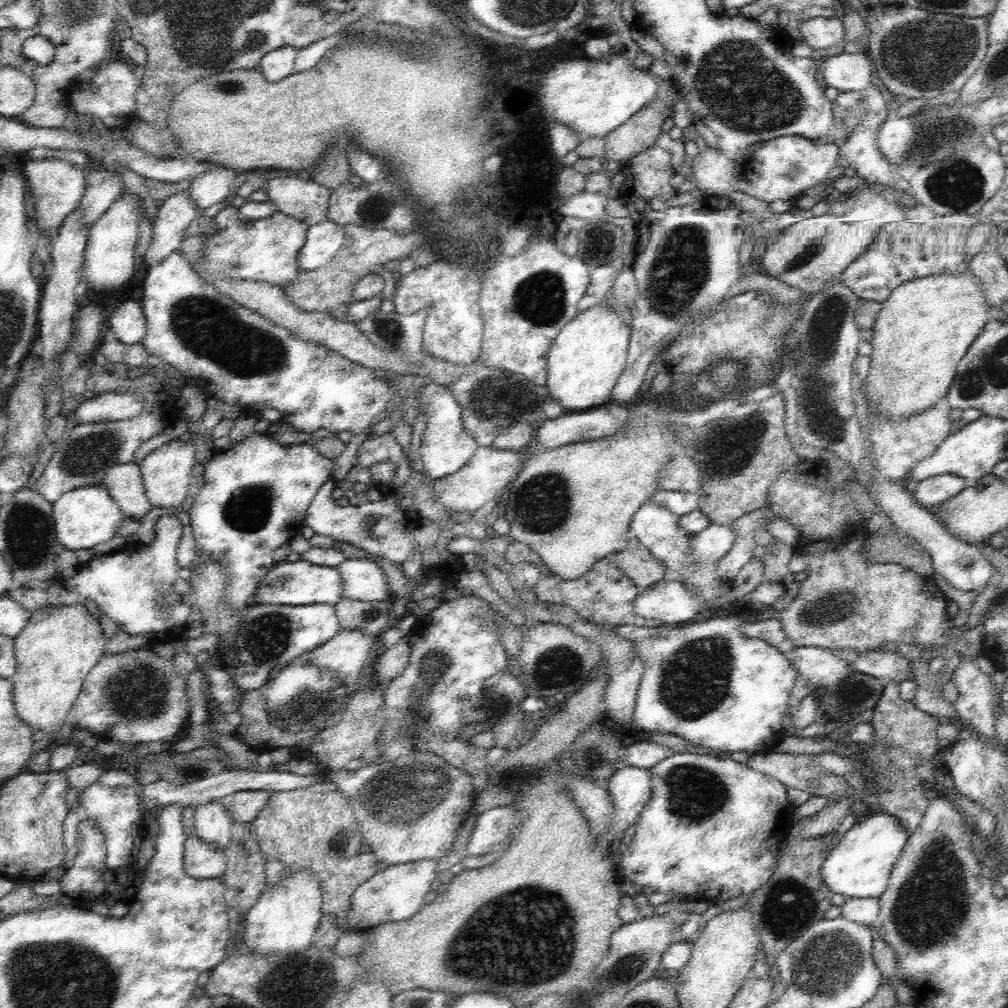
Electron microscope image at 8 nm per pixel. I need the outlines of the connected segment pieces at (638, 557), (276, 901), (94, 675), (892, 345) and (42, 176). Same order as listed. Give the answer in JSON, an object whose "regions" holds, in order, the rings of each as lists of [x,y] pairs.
{"regions":[[[[630,538],[627,547],[612,557],[624,575],[634,581],[638,588],[652,586],[663,579],[667,566],[652,556],[652,553],[637,538]]],[[[310,871],[290,874],[285,872],[284,880],[275,886],[267,885],[258,901],[245,913],[243,942],[253,952],[274,954],[274,952],[298,952],[311,944],[322,913],[322,891],[320,879]]],[[[132,649],[103,656],[88,673],[76,702],[66,717],[65,724],[72,728],[89,728],[97,740],[117,740],[134,747],[142,742],[170,740],[184,724],[189,724],[190,709],[186,696],[186,683],[174,669],[173,659],[166,659],[152,649]]],[[[968,271],[915,278],[897,286],[881,303],[871,328],[871,368],[864,384],[869,407],[892,422],[918,416],[946,398],[956,366],[987,323],[988,310],[982,283]]],[[[28,158],[24,164],[24,176],[26,186],[30,186],[30,192],[34,196],[35,219],[40,234],[49,236],[50,230],[60,228],[65,220],[80,202],[85,193],[85,170],[76,167],[66,160],[44,160]]]]}

